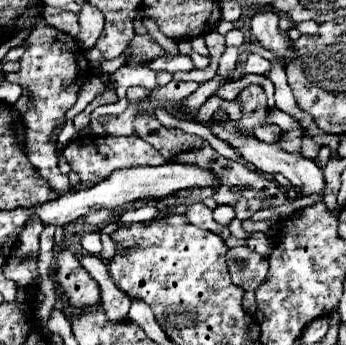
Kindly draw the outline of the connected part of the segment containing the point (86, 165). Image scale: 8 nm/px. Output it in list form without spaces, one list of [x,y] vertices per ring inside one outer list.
[[[88,136],[88,138],[80,138],[70,142],[64,148],[64,158],[70,164],[70,168],[80,176],[80,182],[84,184],[96,184],[104,178],[110,176],[110,172],[124,168],[124,166],[134,166],[134,164],[166,164],[166,158],[156,152],[150,144],[146,144],[144,140],[140,140],[138,136]]]

